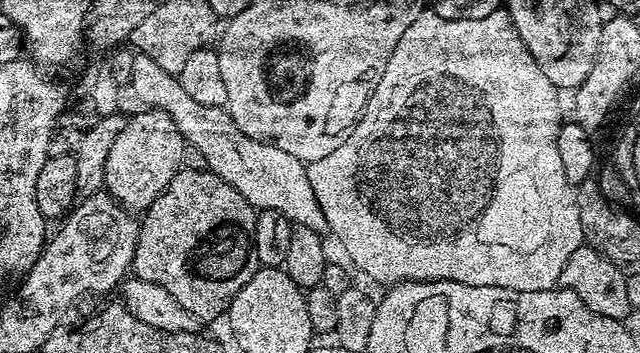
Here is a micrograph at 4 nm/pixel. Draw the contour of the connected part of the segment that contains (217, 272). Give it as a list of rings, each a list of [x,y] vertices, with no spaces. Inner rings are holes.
[[[181,169],[152,200],[152,204],[141,215],[136,240],[136,252],[132,267],[133,277],[152,280],[152,284],[160,284],[160,288],[173,296],[180,305],[188,308],[199,320],[218,318],[229,311],[232,300],[248,280],[260,267],[254,251],[254,220],[256,211],[253,206],[232,188],[220,176],[209,170],[188,171]]]

